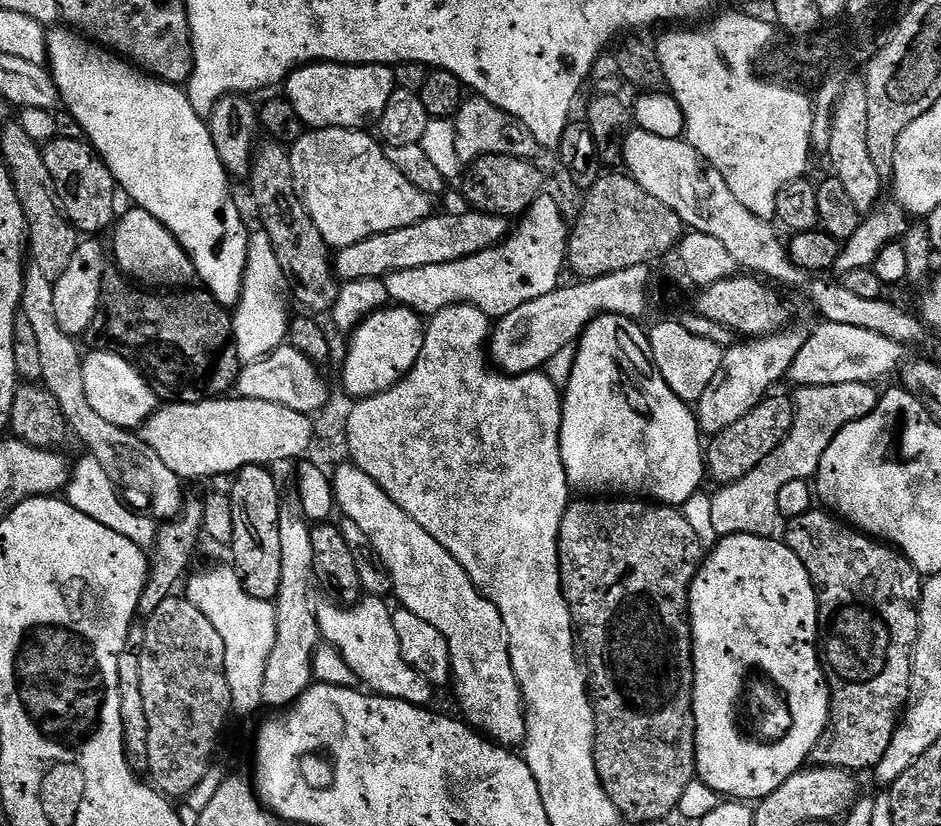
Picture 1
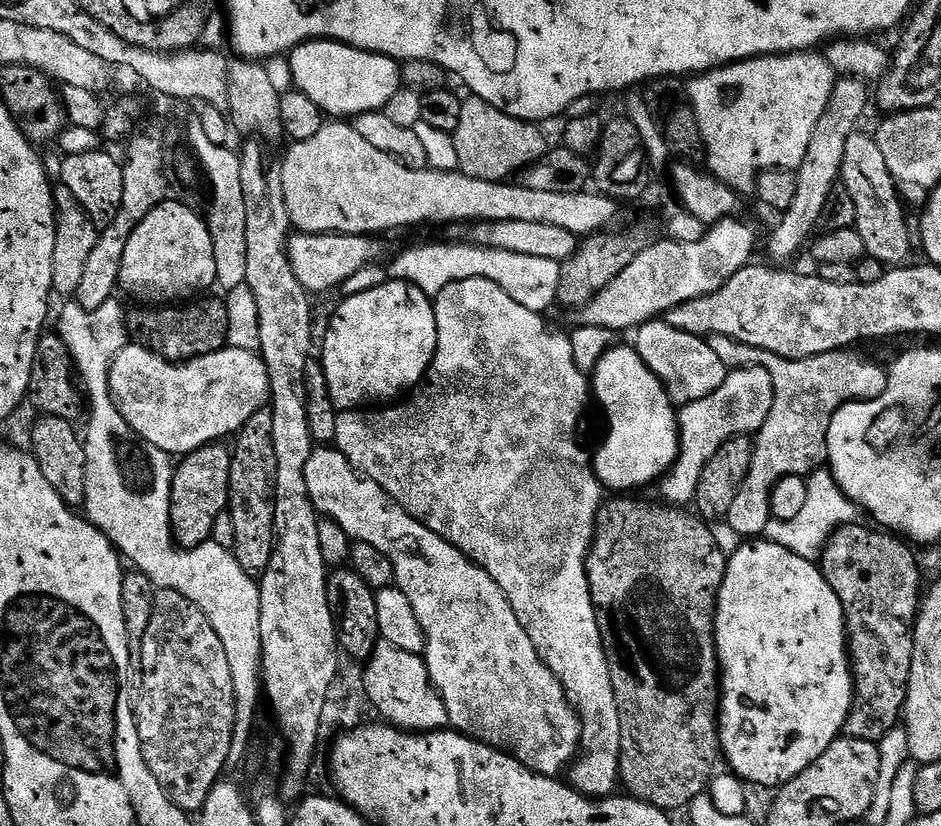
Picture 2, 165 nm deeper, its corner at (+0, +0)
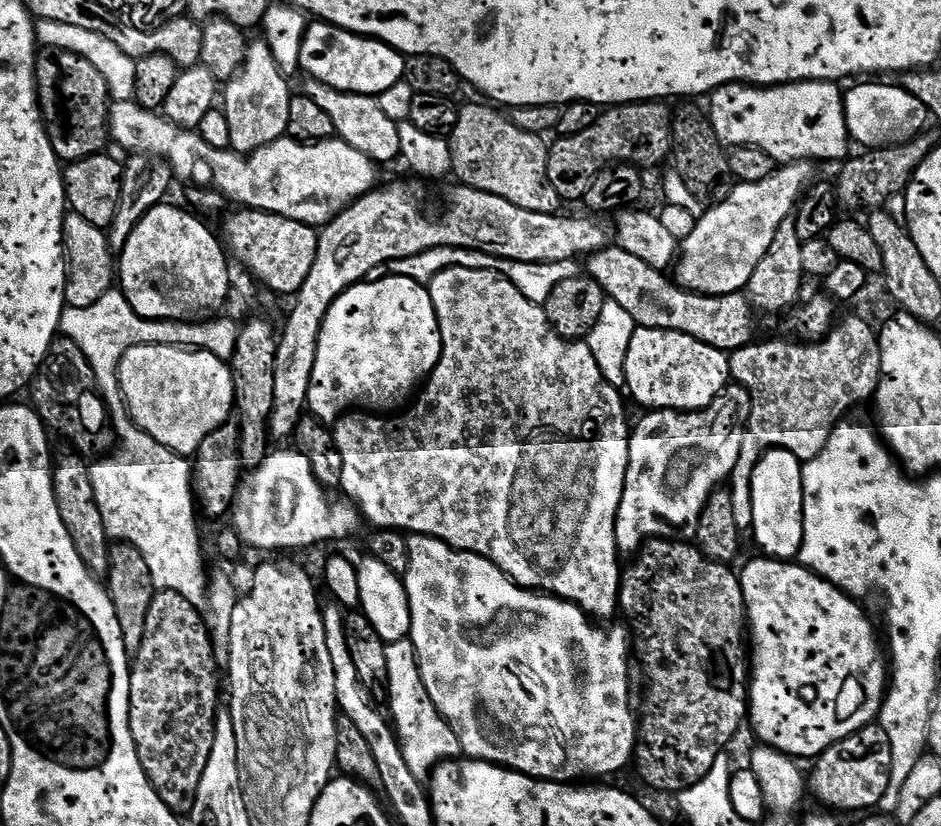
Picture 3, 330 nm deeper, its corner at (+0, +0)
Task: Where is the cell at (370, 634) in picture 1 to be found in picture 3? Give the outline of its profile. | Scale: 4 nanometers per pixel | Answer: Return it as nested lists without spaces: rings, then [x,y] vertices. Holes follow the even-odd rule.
[[[411,639],[399,640],[388,645],[386,650],[386,670],[390,670],[387,707],[392,708],[390,720],[394,725],[396,739],[410,766],[410,774],[422,782],[431,777],[432,772],[445,760],[455,760],[461,755],[460,735],[449,724],[436,707],[422,682],[416,651]]]

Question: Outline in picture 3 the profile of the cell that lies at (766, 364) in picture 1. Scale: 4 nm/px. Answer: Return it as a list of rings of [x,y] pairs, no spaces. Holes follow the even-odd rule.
[[[737,391],[737,396],[719,396],[709,408],[699,412],[669,412],[652,410],[640,421],[635,421],[628,441],[630,458],[622,502],[616,515],[616,547],[621,553],[635,554],[649,540],[679,540],[688,542],[695,537],[702,510],[713,492],[729,479],[742,450],[744,430],[748,422],[750,397],[747,391]]]

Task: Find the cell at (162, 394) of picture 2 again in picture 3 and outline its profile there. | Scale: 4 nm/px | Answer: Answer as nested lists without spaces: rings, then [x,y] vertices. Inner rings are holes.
[[[139,344],[126,354],[120,363],[120,390],[124,395],[124,406],[137,424],[154,442],[162,442],[170,450],[185,458],[195,457],[198,446],[218,426],[229,423],[236,403],[234,378],[229,361],[220,360],[209,352],[194,352],[186,348],[175,348],[169,344]]]

